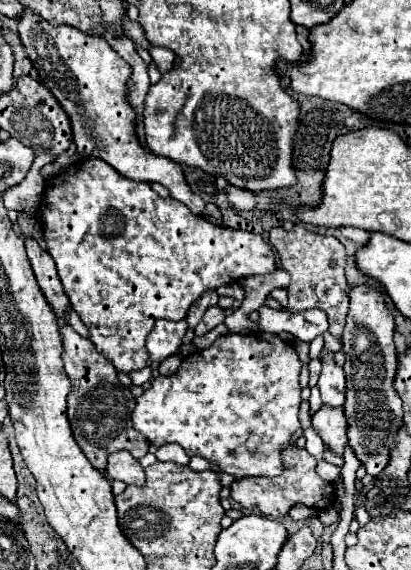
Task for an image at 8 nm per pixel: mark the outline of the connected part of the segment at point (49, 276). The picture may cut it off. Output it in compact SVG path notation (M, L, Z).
M26 237L26 251L28 251L28 259L32 263L36 281L40 285L44 297L50 301L50 307L56 313L58 323L60 325L68 323L66 321L66 311L68 311L70 303L66 299L66 293L62 291L62 283L58 279L54 259L32 237Z

